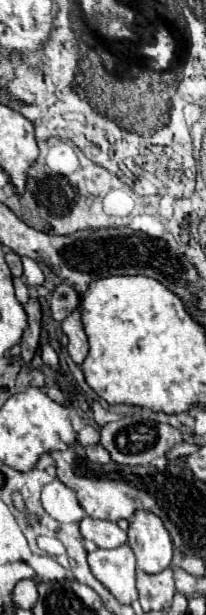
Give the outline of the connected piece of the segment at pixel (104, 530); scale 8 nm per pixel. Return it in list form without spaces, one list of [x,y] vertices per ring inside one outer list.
[[[86,517],[80,523],[80,531],[84,539],[94,541],[98,547],[102,549],[112,549],[112,547],[120,547],[128,541],[126,531],[122,531],[116,523],[112,521],[100,521],[100,519],[92,519]]]

